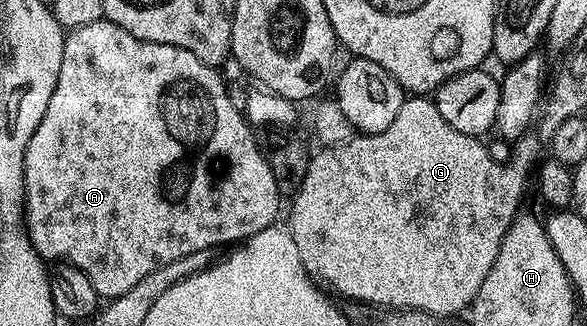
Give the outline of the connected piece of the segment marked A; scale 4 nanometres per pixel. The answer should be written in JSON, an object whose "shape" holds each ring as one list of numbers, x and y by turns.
{"shape":[[108,21,75,27,66,34,63,65,59,65,59,81,55,81,55,93,51,93,51,101,47,101,47,113,43,113,43,121,39,121,39,129,35,129,35,137,27,141,25,150,23,223,25,219,29,226,28,242,33,244,42,259,57,259,53,261,60,261,87,273,98,296,110,301,127,293,143,277,171,261,178,261,181,257,200,250,213,251,224,243,240,244,278,222,277,210,281,207,282,192,277,190,277,182,267,165,265,154,257,145,254,128,245,118,242,108,238,104,236,107,232,97,225,92,221,73,218,68,208,67,203,61,199,61,199,57,195,57,195,53,187,49,131,37,127,29]]}

